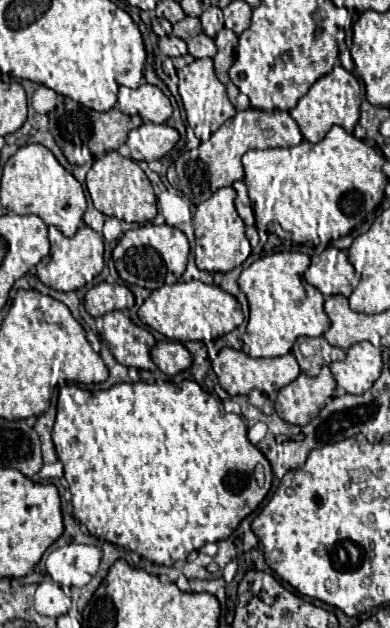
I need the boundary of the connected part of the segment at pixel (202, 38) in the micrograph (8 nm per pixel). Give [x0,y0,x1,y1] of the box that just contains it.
[187,34,217,58]

